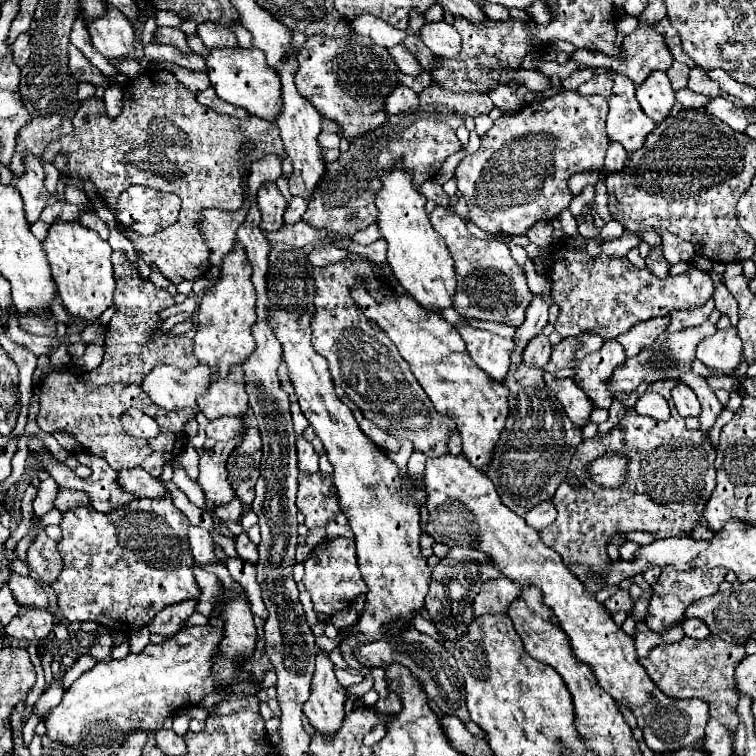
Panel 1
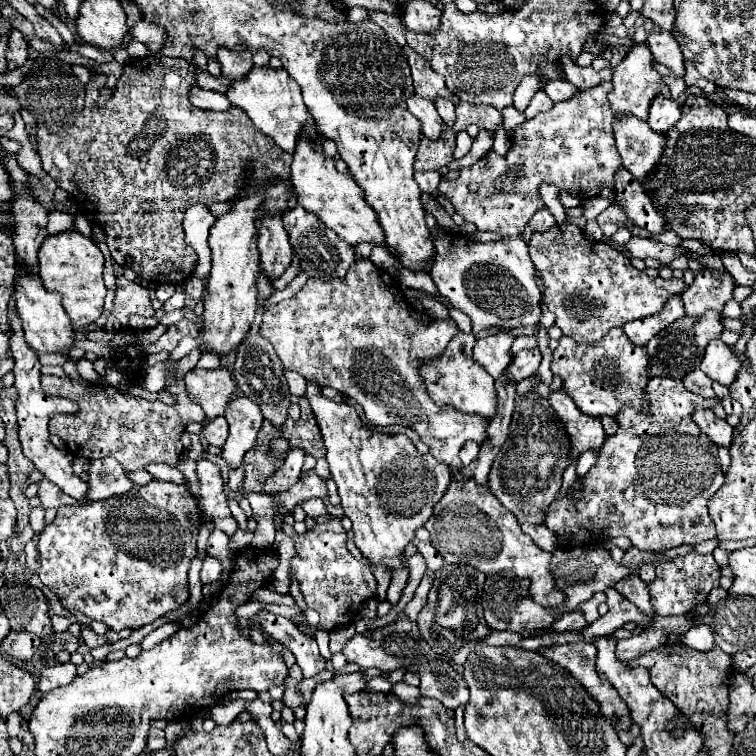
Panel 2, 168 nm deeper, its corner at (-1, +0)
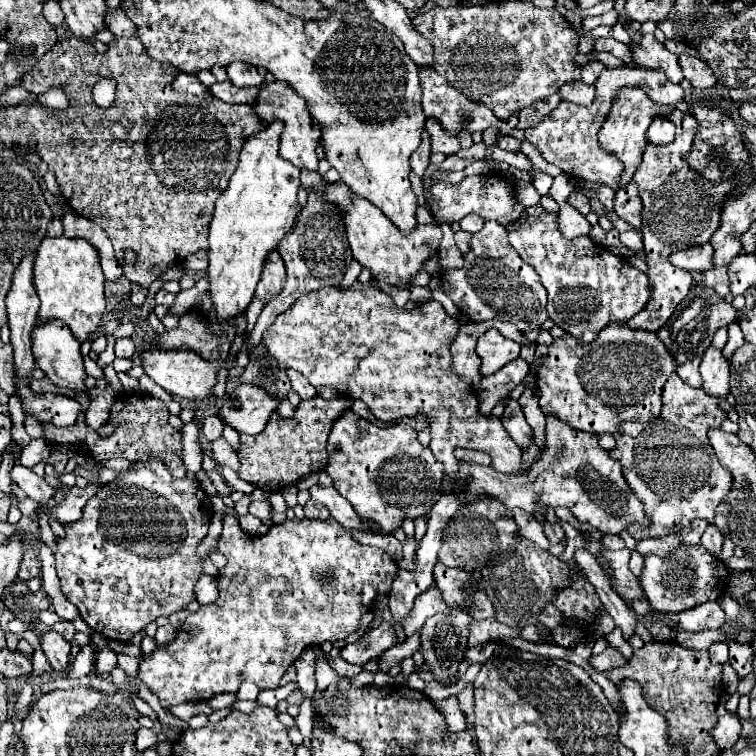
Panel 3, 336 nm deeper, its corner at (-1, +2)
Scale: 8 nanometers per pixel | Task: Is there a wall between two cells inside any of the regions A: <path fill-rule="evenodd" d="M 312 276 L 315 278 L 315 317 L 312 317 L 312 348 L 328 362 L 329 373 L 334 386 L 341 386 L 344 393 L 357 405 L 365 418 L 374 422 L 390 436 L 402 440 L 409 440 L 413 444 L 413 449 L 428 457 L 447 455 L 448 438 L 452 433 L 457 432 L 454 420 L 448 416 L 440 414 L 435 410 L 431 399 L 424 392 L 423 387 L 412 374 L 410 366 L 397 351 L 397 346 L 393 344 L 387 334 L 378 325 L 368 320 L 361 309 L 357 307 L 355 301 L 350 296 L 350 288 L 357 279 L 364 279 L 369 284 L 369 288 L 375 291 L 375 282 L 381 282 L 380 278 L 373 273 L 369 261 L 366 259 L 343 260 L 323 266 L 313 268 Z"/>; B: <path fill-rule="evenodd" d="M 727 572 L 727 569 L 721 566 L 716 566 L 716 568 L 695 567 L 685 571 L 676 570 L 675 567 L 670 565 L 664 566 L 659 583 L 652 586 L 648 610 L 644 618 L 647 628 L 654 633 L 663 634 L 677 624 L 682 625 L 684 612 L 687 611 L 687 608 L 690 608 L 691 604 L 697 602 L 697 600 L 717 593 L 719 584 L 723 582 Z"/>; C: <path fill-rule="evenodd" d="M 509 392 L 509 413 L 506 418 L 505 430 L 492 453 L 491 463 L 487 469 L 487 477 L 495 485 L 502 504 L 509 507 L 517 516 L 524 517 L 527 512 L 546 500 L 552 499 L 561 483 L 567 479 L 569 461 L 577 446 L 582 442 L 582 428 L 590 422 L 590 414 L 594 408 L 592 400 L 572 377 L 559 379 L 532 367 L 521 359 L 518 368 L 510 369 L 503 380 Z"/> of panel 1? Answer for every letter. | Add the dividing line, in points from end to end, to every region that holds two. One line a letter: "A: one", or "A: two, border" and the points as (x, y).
A: one
B: one
C: two, border (544, 371), (544, 382), (559, 400), (564, 413), (581, 428)

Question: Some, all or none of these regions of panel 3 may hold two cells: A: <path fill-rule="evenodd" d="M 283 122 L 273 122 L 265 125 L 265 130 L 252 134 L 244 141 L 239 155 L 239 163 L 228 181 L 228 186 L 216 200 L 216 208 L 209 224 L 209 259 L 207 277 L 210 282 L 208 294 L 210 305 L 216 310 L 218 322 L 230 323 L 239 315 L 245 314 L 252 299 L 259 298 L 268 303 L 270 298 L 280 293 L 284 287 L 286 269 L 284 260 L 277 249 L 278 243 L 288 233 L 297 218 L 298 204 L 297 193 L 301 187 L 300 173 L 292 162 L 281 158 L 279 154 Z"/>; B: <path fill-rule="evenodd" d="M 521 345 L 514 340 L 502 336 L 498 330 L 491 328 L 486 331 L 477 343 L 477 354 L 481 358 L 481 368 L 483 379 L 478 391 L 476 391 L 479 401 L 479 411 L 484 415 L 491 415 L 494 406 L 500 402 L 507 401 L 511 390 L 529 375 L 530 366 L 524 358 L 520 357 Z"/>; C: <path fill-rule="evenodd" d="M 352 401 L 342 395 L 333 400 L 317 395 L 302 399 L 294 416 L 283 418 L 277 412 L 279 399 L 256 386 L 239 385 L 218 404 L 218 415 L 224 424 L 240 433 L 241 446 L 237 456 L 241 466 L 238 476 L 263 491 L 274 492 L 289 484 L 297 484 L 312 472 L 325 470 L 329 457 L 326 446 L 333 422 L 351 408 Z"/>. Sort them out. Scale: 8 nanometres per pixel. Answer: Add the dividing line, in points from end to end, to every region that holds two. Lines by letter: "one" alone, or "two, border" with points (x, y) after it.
A: two, border (276, 248), (264, 260), (260, 279), (255, 286), (255, 296)
B: two, border (519, 357), (511, 359), (493, 373), (483, 377)
C: two, border (276, 409), (270, 414), (265, 425), (258, 433), (254, 435), (243, 433), (240, 435)

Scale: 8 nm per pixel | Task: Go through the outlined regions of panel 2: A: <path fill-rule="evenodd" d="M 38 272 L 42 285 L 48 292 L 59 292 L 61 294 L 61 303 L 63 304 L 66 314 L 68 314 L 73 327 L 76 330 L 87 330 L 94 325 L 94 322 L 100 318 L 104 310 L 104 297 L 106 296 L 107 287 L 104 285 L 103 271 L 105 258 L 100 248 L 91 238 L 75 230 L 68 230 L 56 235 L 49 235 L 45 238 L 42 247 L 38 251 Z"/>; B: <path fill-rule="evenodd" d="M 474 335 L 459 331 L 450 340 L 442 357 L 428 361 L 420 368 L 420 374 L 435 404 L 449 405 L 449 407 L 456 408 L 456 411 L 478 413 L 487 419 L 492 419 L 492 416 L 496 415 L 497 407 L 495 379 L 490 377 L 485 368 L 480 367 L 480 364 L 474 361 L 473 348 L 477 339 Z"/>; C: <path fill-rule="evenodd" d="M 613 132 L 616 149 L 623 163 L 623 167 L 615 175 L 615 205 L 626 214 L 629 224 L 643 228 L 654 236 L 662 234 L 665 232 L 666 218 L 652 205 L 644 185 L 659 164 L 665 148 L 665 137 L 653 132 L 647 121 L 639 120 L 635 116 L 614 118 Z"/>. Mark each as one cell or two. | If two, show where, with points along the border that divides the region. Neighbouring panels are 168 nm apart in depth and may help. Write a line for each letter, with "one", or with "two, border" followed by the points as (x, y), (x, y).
A: one
B: one
C: two, border (623, 167), (633, 176), (643, 185)

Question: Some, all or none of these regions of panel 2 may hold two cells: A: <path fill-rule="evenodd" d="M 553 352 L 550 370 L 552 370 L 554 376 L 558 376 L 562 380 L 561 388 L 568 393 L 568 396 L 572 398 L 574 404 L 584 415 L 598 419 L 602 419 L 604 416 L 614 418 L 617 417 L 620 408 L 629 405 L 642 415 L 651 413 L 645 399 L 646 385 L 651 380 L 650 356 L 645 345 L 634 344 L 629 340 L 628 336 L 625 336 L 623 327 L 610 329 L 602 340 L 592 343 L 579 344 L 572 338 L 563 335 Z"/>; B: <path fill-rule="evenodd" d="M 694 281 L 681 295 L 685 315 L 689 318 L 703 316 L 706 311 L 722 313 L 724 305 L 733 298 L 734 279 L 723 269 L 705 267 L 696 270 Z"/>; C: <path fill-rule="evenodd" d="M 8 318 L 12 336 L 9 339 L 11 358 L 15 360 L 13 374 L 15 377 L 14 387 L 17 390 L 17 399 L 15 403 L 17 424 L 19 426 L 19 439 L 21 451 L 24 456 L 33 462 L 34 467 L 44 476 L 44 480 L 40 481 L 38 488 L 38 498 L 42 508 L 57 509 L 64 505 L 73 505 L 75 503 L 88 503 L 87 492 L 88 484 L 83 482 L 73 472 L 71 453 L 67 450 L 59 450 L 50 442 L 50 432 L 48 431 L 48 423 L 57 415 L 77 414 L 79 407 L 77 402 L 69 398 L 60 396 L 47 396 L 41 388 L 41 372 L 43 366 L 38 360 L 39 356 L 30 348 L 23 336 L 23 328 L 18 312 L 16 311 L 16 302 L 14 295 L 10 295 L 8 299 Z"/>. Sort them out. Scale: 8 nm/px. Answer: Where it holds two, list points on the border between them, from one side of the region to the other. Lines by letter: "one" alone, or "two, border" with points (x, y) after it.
A: one
B: one
C: two, border (44, 479), (53, 482), (76, 502)

